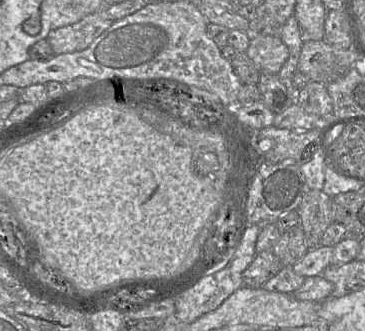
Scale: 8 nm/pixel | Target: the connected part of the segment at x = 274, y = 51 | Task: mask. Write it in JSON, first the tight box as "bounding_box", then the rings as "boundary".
{"bounding_box":[246,33,289,74],"boundary":[[[251,33],[246,54],[261,72],[278,74],[289,57],[289,49],[280,36]]]}

